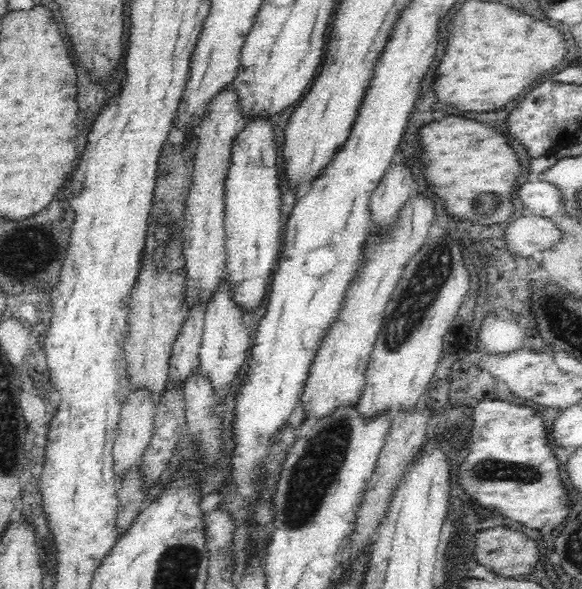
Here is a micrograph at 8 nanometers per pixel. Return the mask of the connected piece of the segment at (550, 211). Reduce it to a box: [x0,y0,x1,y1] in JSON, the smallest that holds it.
[517,179,563,218]

